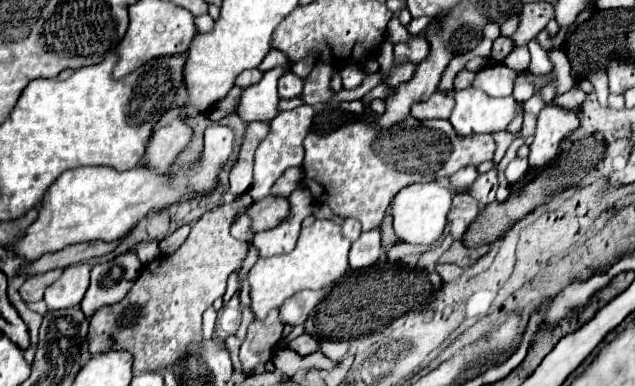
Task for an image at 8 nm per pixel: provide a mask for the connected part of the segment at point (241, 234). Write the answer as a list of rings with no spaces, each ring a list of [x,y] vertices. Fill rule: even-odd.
[[[243,213],[243,215],[239,215],[239,217],[233,221],[231,235],[237,237],[237,239],[243,239],[243,241],[247,241],[247,243],[251,243],[251,241],[253,241],[253,235],[255,235],[253,229],[251,229],[251,225],[253,225],[251,217],[249,217],[247,213]]]

